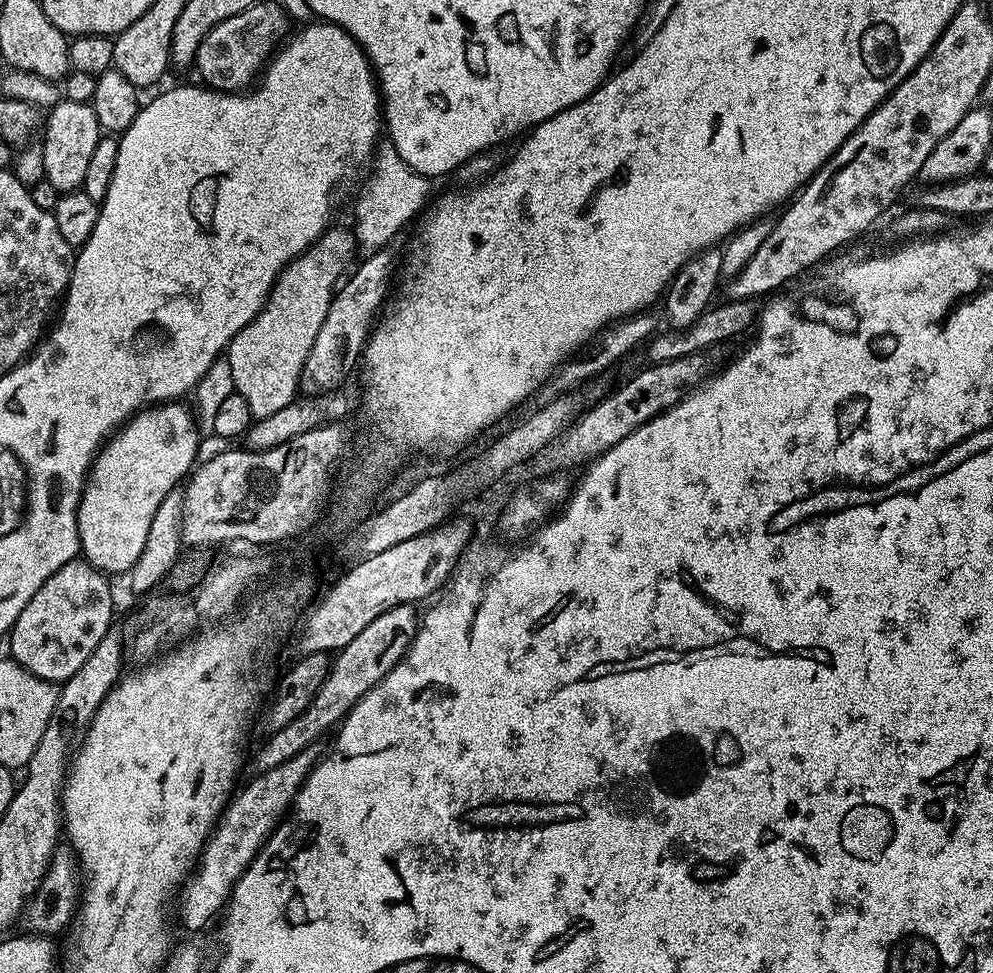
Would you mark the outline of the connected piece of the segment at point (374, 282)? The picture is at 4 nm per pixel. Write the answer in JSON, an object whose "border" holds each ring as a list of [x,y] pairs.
{"border":[[[392,242],[387,247],[377,247],[360,265],[357,263],[351,269],[347,279],[337,287],[336,293],[332,295],[330,310],[326,310],[326,319],[322,321],[322,327],[318,329],[318,336],[314,338],[314,344],[310,347],[309,357],[306,358],[301,372],[299,383],[301,393],[334,392],[351,377],[348,375],[351,374],[352,367],[355,364],[357,367],[361,359],[366,339],[370,334],[370,327],[377,315],[376,310],[388,292],[392,271],[395,270],[396,263],[398,263],[397,268],[401,263],[400,248],[397,244]]]}

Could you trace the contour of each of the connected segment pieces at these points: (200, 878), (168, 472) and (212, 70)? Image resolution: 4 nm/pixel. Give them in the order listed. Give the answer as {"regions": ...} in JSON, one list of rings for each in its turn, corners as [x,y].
{"regions":[[[[312,746],[304,748],[280,766],[253,775],[253,780],[244,789],[241,787],[229,801],[223,816],[212,829],[194,871],[182,885],[178,904],[180,900],[180,918],[188,929],[198,930],[204,927],[227,905],[232,887],[236,885],[240,875],[256,859],[260,849],[264,847],[264,841],[289,815],[296,792],[316,766],[318,752],[315,750]]],[[[165,402],[136,413],[119,431],[109,436],[96,453],[84,484],[84,493],[80,495],[76,525],[83,559],[100,572],[127,574],[132,571],[134,562],[138,562],[138,554],[142,554],[142,546],[146,546],[150,522],[154,522],[154,513],[158,506],[162,506],[162,498],[175,491],[197,463],[196,451],[200,448],[200,436],[196,433],[198,420],[191,407],[183,408],[182,405],[180,402]]],[[[259,2],[233,17],[226,18],[218,26],[214,26],[214,30],[206,34],[206,38],[202,38],[194,72],[204,79],[201,81],[207,87],[215,88],[218,92],[239,93],[247,89],[261,75],[270,54],[275,53],[278,45],[285,39],[289,31],[288,24],[290,25],[289,15],[276,2]]]]}

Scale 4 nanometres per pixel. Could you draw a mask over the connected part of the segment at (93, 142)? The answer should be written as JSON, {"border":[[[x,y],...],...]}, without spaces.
{"border":[[[65,98],[60,104],[53,106],[47,113],[48,125],[43,125],[44,142],[40,152],[44,166],[44,180],[54,186],[59,194],[74,192],[84,187],[86,165],[94,155],[94,146],[98,146],[102,129],[95,117],[91,103]]]}

